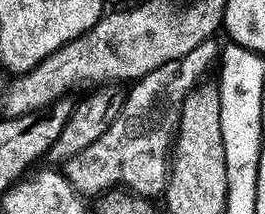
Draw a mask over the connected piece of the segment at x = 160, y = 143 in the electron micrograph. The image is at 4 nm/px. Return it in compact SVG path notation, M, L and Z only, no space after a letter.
M216 39L203 42L199 50L191 50L187 58L179 58L175 62L167 62L167 66L159 66L155 74L147 74L147 78L136 81L121 108L121 113L116 113L115 119L109 129L93 146L87 147L77 157L73 157L64 165L63 173L75 186L75 190L86 198L98 198L113 189L126 189L137 196L148 198L164 197L169 186L171 171L171 153L173 141L177 134L177 127L181 121L181 111L187 98L206 79L209 67L216 65L219 60L219 44Z

